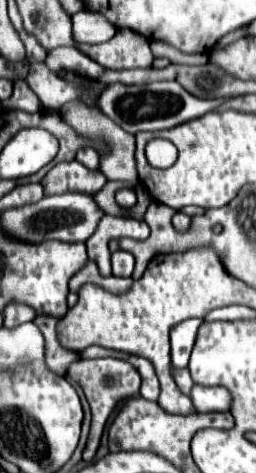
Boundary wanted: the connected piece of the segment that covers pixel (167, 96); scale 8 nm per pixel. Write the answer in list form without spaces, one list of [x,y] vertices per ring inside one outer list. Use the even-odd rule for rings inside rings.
[[[152,82],[142,86],[126,86],[126,84],[110,84],[104,94],[98,98],[98,108],[112,118],[122,130],[128,134],[138,134],[142,130],[166,130],[176,124],[184,124],[188,120],[200,118],[206,112],[220,108],[228,98],[220,100],[202,100],[192,96],[176,82]]]

